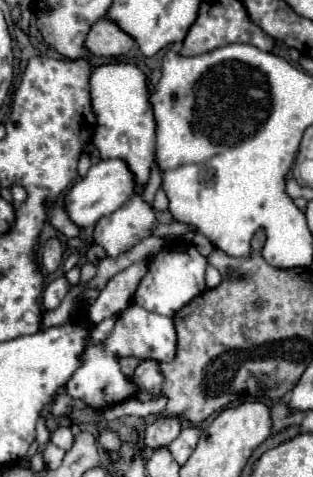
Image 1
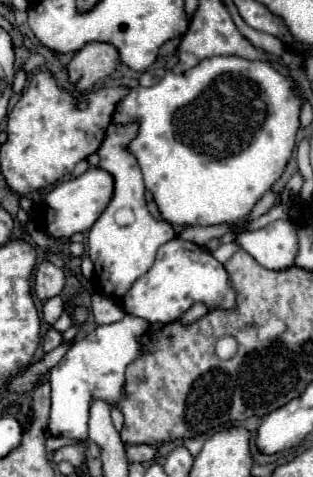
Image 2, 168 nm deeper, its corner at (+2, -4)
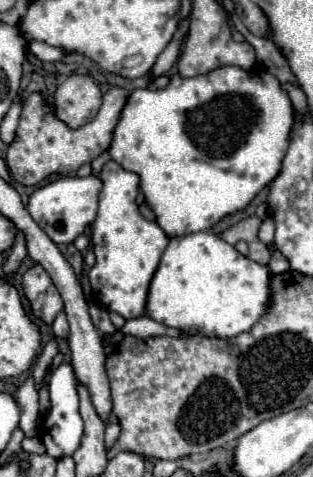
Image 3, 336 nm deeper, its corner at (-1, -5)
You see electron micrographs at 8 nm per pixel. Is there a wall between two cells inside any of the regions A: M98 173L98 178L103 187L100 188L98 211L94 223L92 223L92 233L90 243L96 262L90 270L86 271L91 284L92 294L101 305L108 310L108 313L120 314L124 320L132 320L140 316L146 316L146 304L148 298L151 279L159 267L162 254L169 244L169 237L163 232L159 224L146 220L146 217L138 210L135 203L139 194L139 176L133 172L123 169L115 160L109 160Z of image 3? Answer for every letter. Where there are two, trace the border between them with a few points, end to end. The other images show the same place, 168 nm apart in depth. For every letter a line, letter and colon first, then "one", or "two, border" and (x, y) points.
A: one

